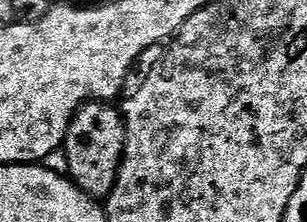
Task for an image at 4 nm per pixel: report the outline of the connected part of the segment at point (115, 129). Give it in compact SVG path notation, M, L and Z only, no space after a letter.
M96 100L93 104L84 104L72 116L68 124L68 133L62 140L62 152L68 159L67 175L74 181L76 187L81 188L87 196L93 198L106 198L112 193L116 185L116 175L120 173L120 161L124 159L124 117L121 109L112 104L103 104Z

